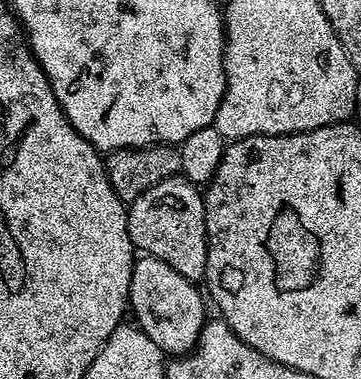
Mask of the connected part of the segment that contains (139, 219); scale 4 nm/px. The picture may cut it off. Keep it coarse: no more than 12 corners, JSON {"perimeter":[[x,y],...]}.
{"perimeter":[[189,177],[129,202],[139,254],[198,283],[208,263],[206,203]]}

